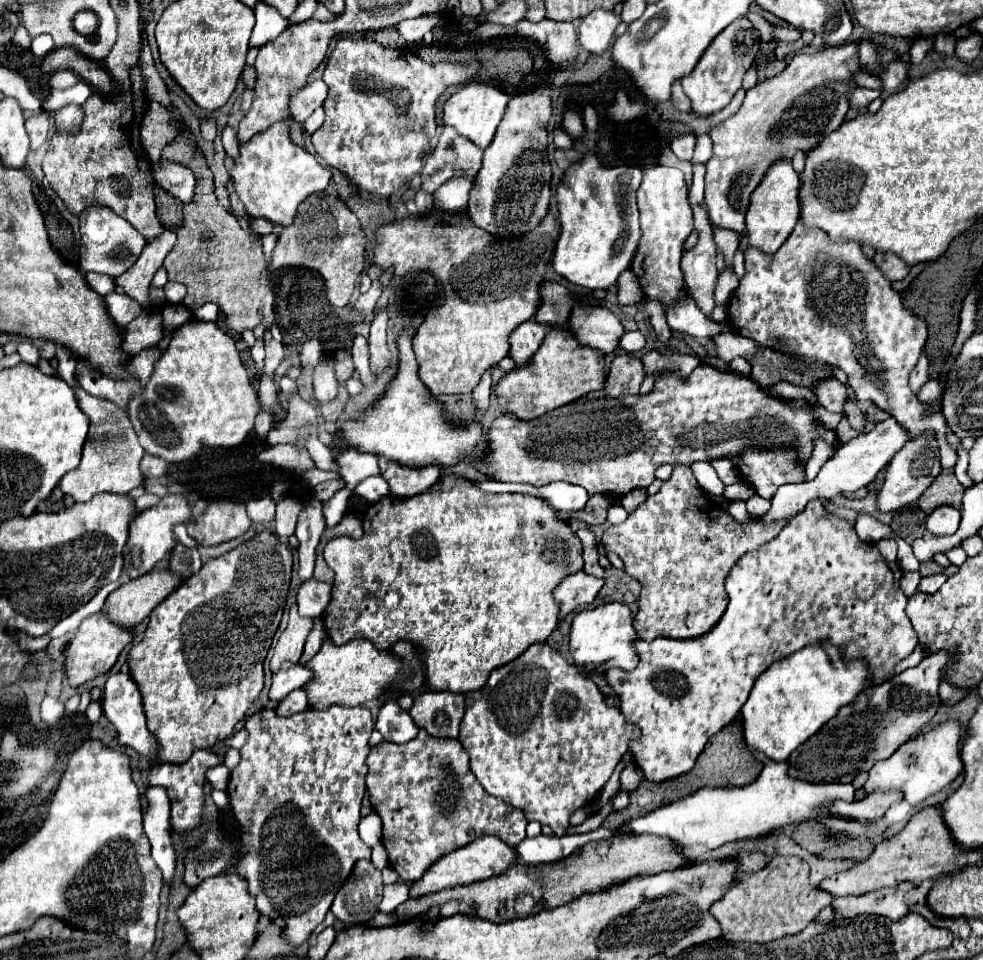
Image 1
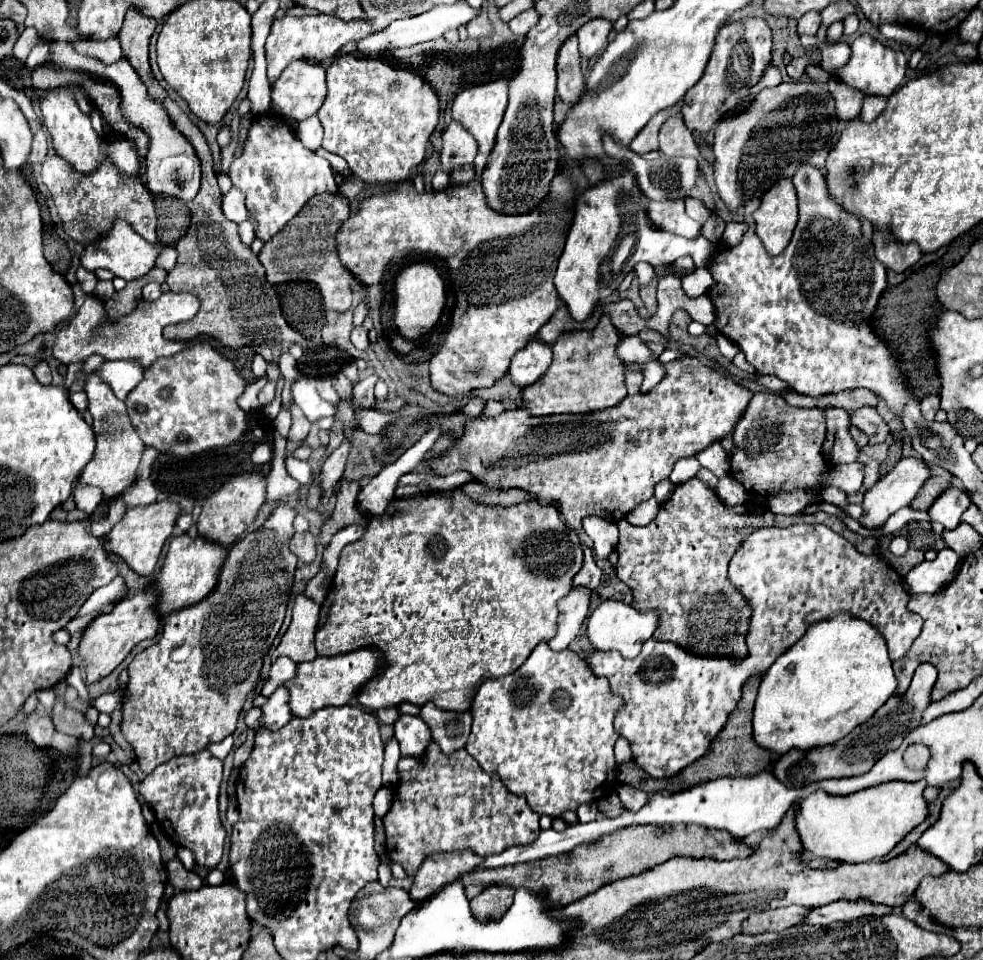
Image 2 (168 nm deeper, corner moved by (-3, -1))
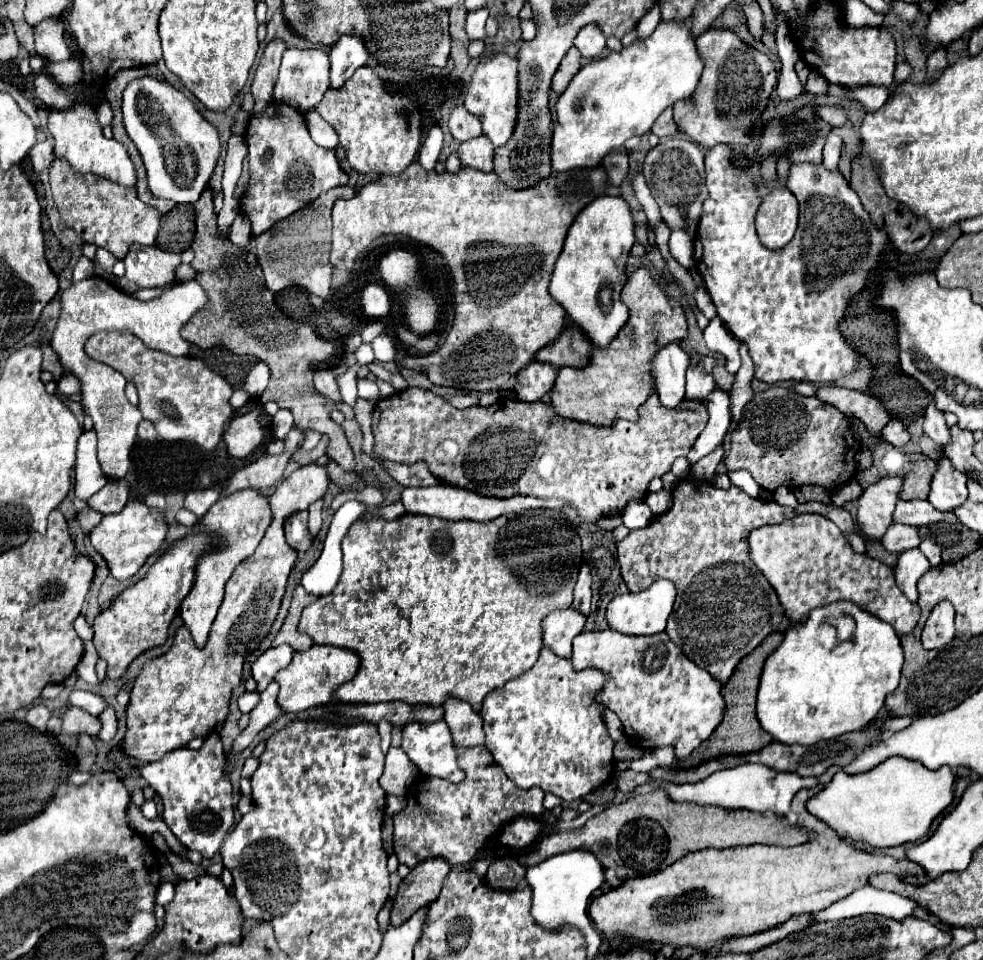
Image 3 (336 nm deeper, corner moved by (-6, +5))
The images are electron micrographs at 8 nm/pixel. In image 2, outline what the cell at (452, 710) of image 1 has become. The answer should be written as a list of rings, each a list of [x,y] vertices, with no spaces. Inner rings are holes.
[[[424,704],[420,718],[430,726],[432,738],[444,754],[464,748],[472,724],[470,712],[448,712],[436,708],[434,704]]]

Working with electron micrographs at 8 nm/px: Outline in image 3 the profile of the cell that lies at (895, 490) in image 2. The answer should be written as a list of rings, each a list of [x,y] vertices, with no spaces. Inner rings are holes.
[[[883,478],[871,484],[857,500],[857,526],[867,538],[881,540],[893,522],[893,508],[899,498],[903,478]]]

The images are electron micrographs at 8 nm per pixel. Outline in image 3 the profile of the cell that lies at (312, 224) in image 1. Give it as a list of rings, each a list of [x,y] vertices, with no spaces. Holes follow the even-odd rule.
[[[337,186],[321,194],[315,200],[315,204],[297,210],[293,216],[277,222],[269,232],[255,236],[255,254],[265,276],[265,284],[273,294],[289,286],[299,286],[319,298],[331,296],[331,274],[333,274],[333,266],[329,262],[331,208],[333,208],[333,200],[351,198],[353,194],[355,192],[351,186]],[[291,244],[321,244],[321,246],[311,246],[311,248],[305,246],[305,248],[291,250]]]

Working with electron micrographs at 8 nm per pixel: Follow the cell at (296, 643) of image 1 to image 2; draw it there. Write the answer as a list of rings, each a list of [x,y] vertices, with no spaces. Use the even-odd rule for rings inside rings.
[[[304,594],[296,596],[292,624],[288,626],[280,646],[272,654],[274,660],[280,656],[288,656],[300,664],[316,656],[314,634],[318,626],[318,612],[320,612],[320,606],[314,600],[306,598]]]

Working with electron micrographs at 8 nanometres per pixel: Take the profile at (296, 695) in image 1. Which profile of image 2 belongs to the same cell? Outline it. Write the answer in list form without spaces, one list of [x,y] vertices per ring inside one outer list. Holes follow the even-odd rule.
[[[280,686],[270,698],[268,702],[262,706],[262,712],[264,712],[264,718],[262,722],[266,724],[266,728],[270,730],[278,730],[282,726],[286,726],[286,722],[290,722],[292,718],[292,712],[290,712],[290,694],[284,686]]]

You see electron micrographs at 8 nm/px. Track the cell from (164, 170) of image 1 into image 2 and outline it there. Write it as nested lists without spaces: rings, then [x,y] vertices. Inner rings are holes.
[[[50,42],[48,62],[54,66],[82,70],[82,72],[90,72],[90,74],[100,76],[100,78],[108,78],[110,82],[114,82],[118,86],[118,90],[122,94],[122,110],[124,110],[126,120],[130,124],[142,128],[150,138],[150,150],[146,156],[146,184],[148,184],[150,192],[174,196],[174,198],[180,198],[184,202],[192,200],[198,194],[198,190],[200,190],[200,160],[196,158],[194,148],[188,144],[188,140],[182,134],[178,134],[178,130],[172,128],[168,114],[162,110],[162,106],[146,96],[148,92],[146,92],[144,84],[140,82],[138,74],[134,72],[134,68],[130,66],[126,56],[122,56],[118,62],[108,66],[108,64],[102,64],[102,62],[90,58],[90,56],[82,56],[82,54],[74,52],[66,44]]]

